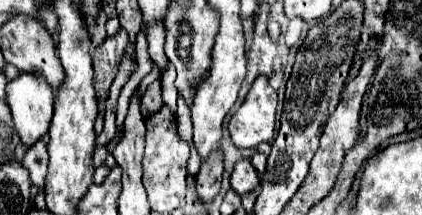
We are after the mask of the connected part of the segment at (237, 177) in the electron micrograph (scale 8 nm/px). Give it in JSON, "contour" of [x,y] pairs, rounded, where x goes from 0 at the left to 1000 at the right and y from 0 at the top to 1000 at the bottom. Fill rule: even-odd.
{"contour":[[[566,744],[547,809],[547,874],[566,902],[581,902],[609,865],[614,865],[614,819],[609,819],[600,763],[590,744]]]}

